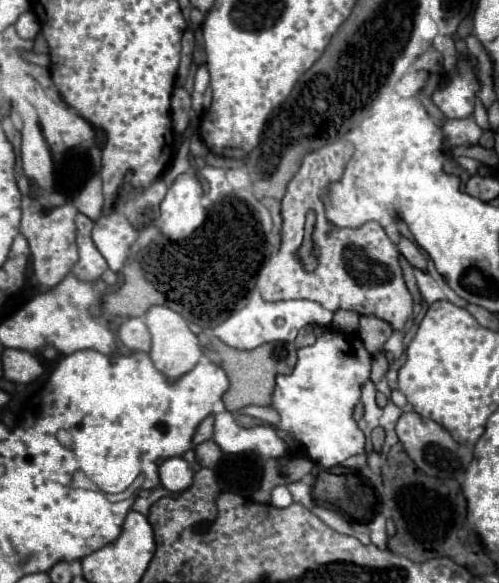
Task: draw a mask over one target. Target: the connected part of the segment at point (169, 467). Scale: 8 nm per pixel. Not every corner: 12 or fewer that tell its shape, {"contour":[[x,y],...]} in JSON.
{"contour":[[184,458],[160,464],[160,482],[170,492],[192,484],[192,468]]}

